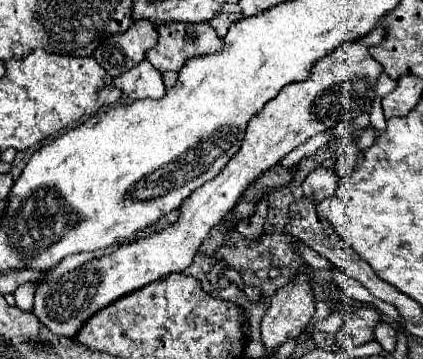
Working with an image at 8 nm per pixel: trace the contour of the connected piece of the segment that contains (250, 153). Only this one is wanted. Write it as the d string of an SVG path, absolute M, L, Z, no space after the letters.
M378 26L374 32L370 32L370 36L362 36L362 40L354 40L354 44L342 44L342 48L334 48L330 56L314 64L310 80L288 84L276 98L272 98L262 108L262 112L250 120L240 150L230 158L220 174L196 188L180 204L180 218L174 224L150 236L122 244L112 254L88 260L56 282L40 286L34 296L34 314L38 320L54 334L72 338L94 312L112 304L120 296L126 296L170 272L184 272L192 264L208 232L224 220L234 204L238 204L242 192L258 176L274 168L288 152L312 136L334 128L348 114L362 114L372 108L372 100L376 98L376 78L380 76L382 66L374 58L368 58L368 46L380 44L382 38L384 30Z

